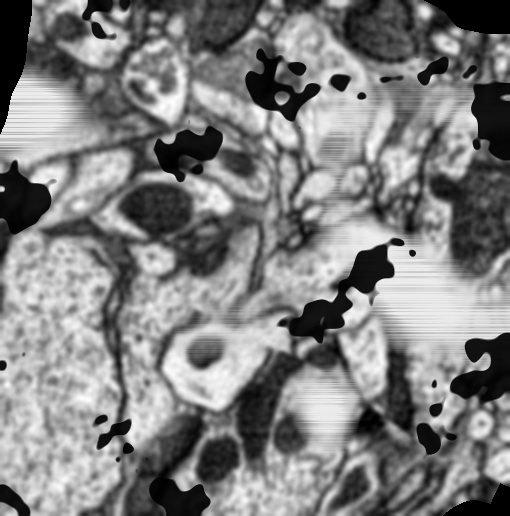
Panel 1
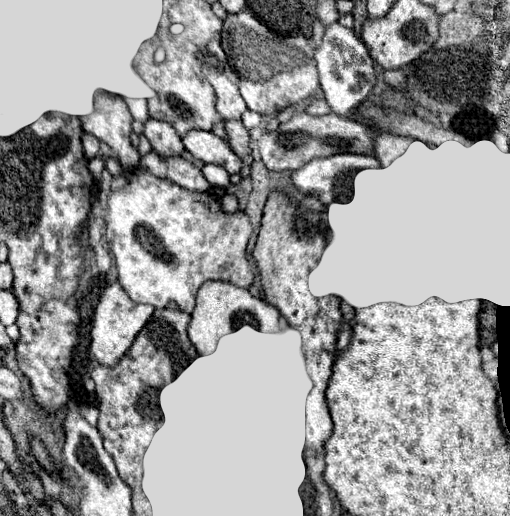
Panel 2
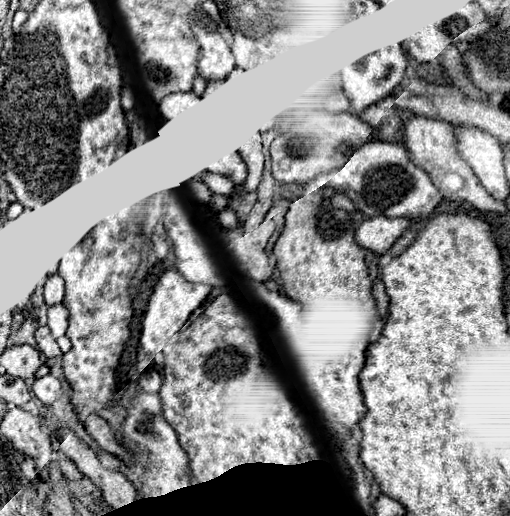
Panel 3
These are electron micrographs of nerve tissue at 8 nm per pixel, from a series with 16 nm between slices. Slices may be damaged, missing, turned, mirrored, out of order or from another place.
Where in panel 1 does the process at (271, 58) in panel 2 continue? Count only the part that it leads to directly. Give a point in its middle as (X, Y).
(230, 86)

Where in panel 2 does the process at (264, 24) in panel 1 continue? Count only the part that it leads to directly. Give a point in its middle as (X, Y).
(234, 2)

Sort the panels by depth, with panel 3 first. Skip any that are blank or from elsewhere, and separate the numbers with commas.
3, 1, 2

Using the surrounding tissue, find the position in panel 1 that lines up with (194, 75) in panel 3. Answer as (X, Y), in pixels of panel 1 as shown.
(306, 149)

